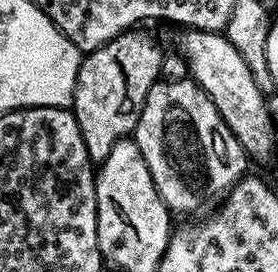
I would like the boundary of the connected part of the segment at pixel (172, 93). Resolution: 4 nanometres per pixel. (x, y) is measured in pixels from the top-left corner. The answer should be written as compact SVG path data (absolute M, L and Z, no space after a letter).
M191 79L182 81L166 81L159 80L154 87L150 87L150 95L146 95L146 103L142 107L142 117L138 119L136 124L136 132L134 140L138 143L138 151L142 151L142 159L146 159L146 167L150 167L150 179L154 179L154 187L158 191L158 195L166 203L169 214L177 215L181 213L181 218L196 219L201 215L207 215L219 206L220 202L227 197L228 192L236 186L237 181L245 176L244 161L246 162L246 154L243 147L238 143L238 139L230 131L230 127L226 127L226 123L222 119L222 115L214 107L214 103L206 94L201 91L200 86Z

